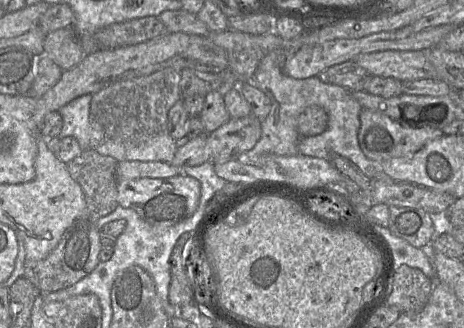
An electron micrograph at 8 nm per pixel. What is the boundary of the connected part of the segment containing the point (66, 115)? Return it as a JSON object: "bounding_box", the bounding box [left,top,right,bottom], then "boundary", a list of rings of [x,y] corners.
{"bounding_box":[59,94,92,150],"boundary":[[[92,94],[81,95],[59,109],[63,127],[59,137],[75,138],[82,150],[90,149],[91,128],[89,123]]]}

